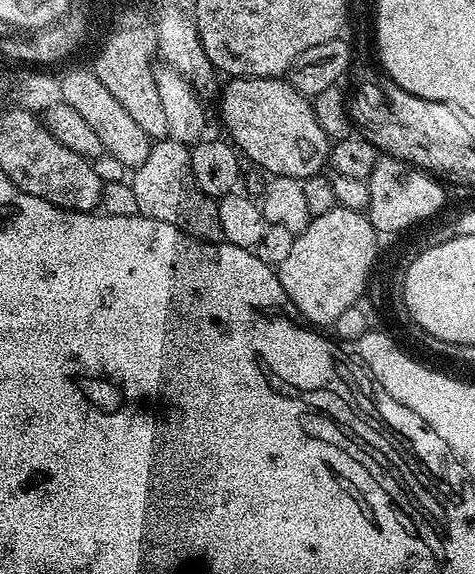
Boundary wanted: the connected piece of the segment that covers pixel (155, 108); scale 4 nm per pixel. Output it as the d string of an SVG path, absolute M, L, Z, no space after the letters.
M118 33L118 37L114 37L114 41L118 41L118 49L101 49L97 50L98 58L92 62L92 68L95 75L100 79L100 83L104 83L104 87L108 87L108 91L112 96L120 102L120 107L124 107L124 111L128 111L128 115L132 115L132 120L147 133L151 139L162 139L168 134L167 116L164 115L163 104L160 101L159 88L154 78L155 66L150 65L150 56L155 56L156 46L158 44L157 33L150 37L150 33Z

